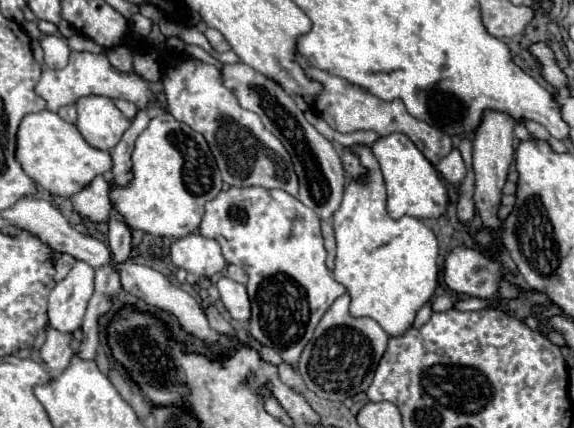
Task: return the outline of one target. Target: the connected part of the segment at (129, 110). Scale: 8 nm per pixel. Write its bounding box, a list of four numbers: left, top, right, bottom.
[77,96,137,150]

